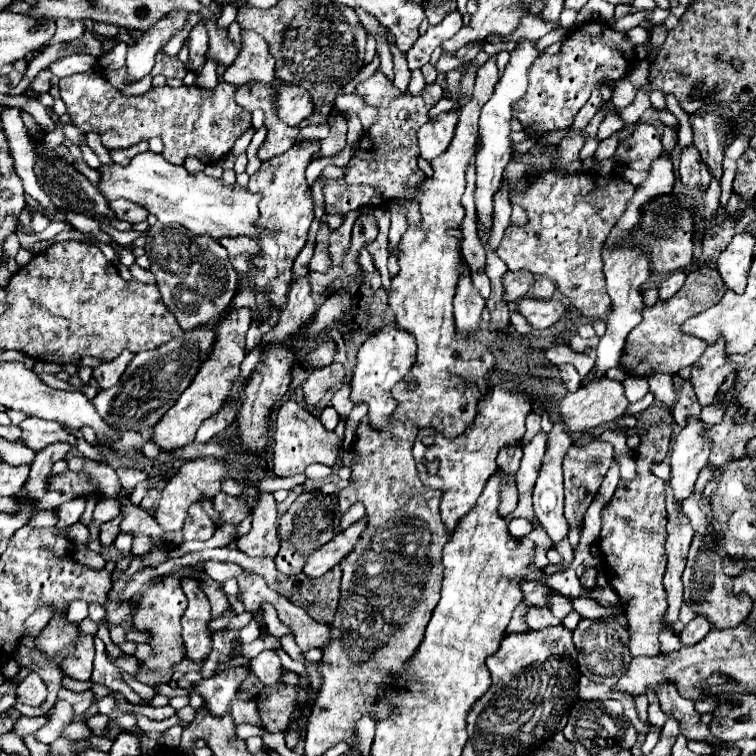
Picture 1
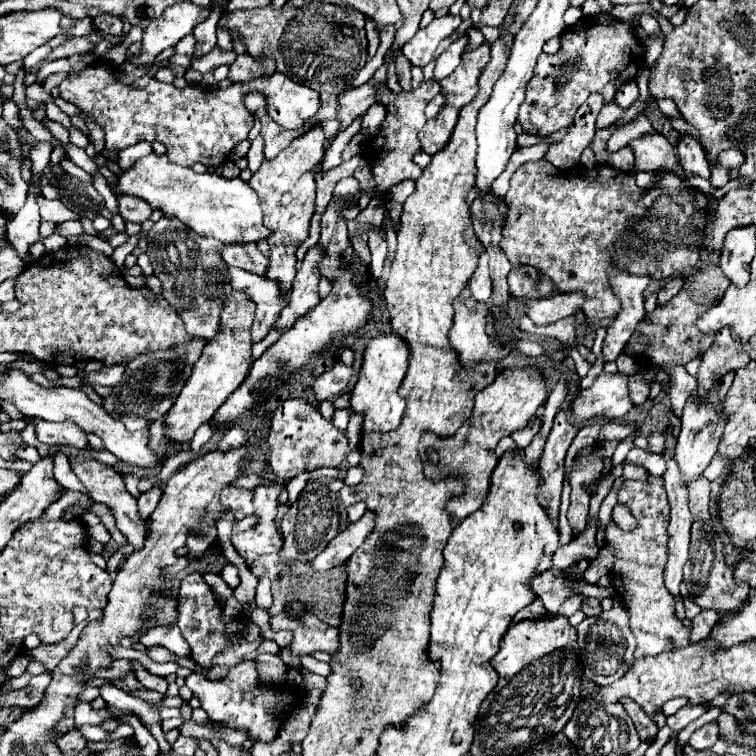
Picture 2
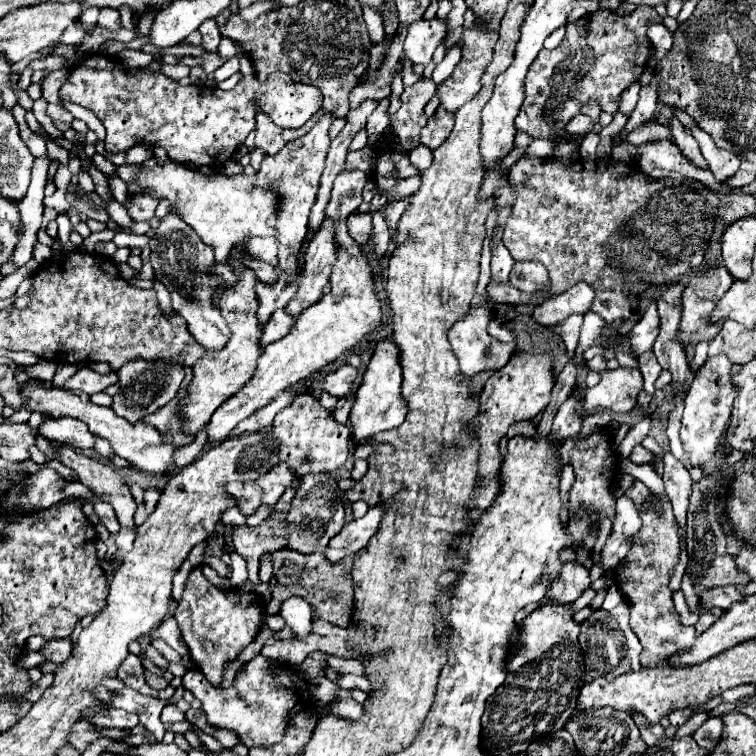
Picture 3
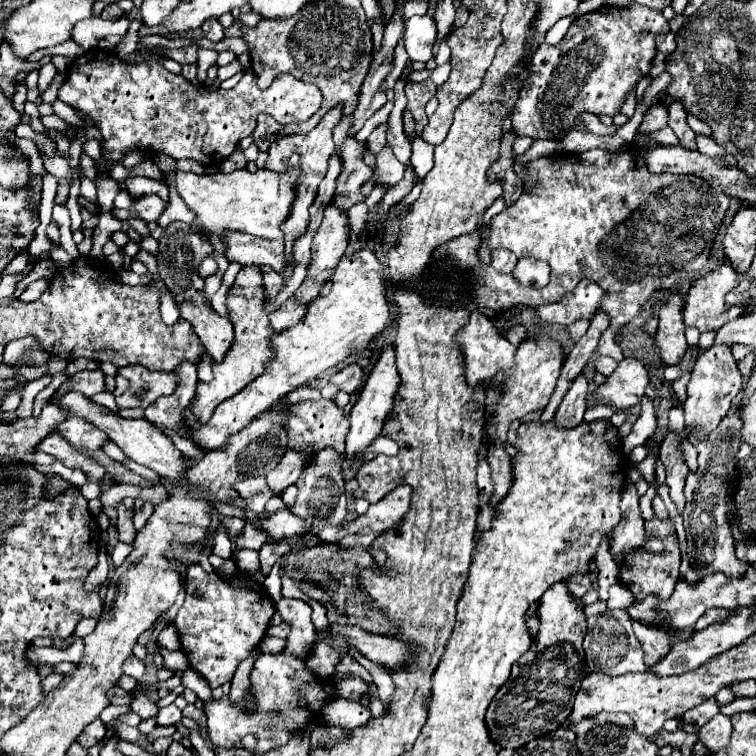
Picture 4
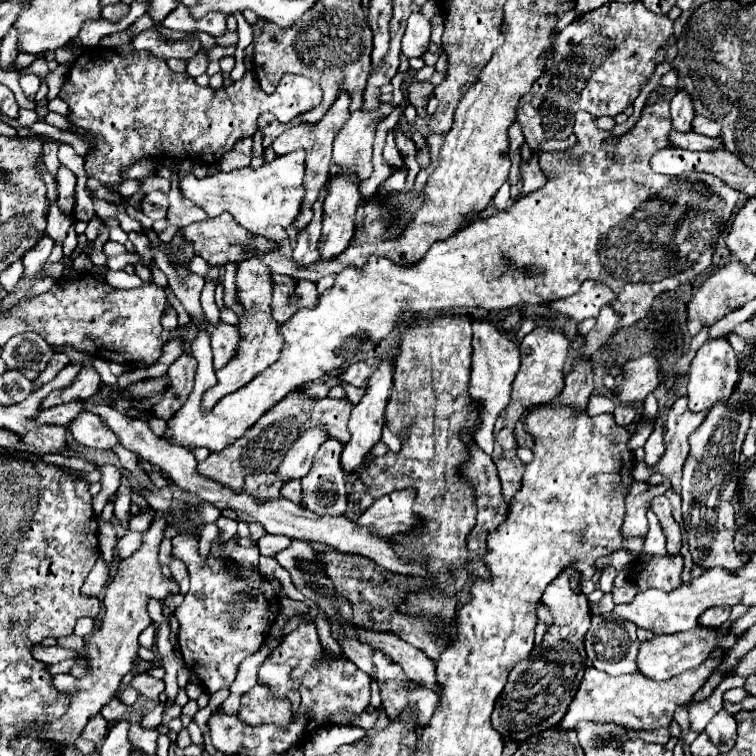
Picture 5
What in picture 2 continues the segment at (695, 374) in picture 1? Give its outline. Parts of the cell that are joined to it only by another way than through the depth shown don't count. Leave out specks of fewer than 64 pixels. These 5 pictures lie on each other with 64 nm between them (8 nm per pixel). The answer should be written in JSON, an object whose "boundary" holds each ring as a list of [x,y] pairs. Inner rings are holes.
{"boundary":[[[722,328],[716,334],[712,346],[704,352],[702,366],[696,374],[698,394],[706,394],[714,386],[716,376],[724,376],[730,370],[738,370],[750,360],[750,354],[744,352],[744,344],[740,344],[740,340],[732,340],[732,330]]]}

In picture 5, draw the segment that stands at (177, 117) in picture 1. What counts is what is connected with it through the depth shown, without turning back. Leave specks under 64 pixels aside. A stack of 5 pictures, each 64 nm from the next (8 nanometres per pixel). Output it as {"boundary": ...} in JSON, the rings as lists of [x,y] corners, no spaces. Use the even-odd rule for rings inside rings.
{"boundary":[[[86,48],[76,58],[76,62],[70,68],[70,76],[66,84],[62,86],[58,98],[64,98],[70,106],[70,114],[66,116],[76,128],[84,132],[84,138],[92,144],[90,152],[84,156],[84,170],[86,176],[94,176],[100,182],[106,182],[108,188],[116,188],[124,182],[122,174],[138,160],[142,158],[154,158],[154,156],[166,156],[166,158],[182,158],[186,152],[186,158],[198,158],[202,156],[202,162],[214,164],[222,158],[224,152],[232,150],[234,142],[238,138],[254,136],[258,128],[258,116],[262,112],[272,112],[280,122],[292,122],[298,114],[314,108],[322,100],[322,88],[318,82],[286,74],[274,94],[262,92],[260,84],[256,84],[256,76],[252,72],[246,72],[246,76],[240,82],[230,84],[228,88],[202,88],[196,84],[188,72],[172,72],[164,58],[154,56],[148,50],[142,52],[130,52],[128,56],[120,56],[112,48]]]}

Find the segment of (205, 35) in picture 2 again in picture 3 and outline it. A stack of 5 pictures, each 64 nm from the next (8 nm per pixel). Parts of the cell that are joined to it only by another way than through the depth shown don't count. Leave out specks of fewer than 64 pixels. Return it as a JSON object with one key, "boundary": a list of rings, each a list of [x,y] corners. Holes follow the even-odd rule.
{"boundary":[[[212,18],[206,20],[198,30],[202,34],[202,48],[208,50],[208,52],[216,52],[218,44],[220,44],[220,38],[222,38],[216,20],[212,20]]]}

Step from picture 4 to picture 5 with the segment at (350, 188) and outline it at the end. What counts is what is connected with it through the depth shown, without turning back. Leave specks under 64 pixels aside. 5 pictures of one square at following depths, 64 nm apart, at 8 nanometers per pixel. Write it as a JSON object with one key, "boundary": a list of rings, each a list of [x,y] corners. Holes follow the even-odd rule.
{"boundary":[[[384,102],[372,112],[352,112],[350,120],[342,126],[334,140],[334,158],[332,162],[352,170],[360,180],[370,178],[372,168],[372,144],[378,124],[390,116],[394,110],[392,104]]]}

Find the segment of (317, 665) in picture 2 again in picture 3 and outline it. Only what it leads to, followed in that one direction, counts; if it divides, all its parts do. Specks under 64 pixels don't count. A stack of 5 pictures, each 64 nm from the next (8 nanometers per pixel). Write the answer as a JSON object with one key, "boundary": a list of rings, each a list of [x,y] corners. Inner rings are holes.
{"boundary":[[[331,667],[326,670],[326,677],[341,688],[355,688],[368,692],[369,694],[371,693],[371,685],[366,678],[354,674],[344,674],[340,676],[340,674]]]}

